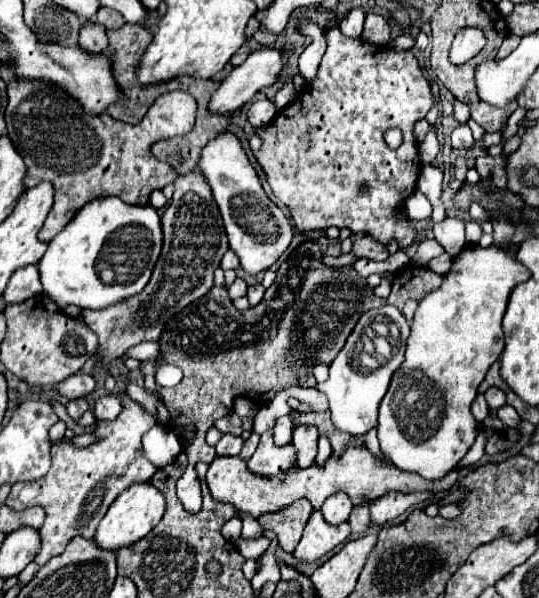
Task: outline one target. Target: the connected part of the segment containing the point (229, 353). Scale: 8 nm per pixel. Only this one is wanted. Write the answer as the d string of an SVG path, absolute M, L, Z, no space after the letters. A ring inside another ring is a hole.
M312 239L304 241L282 261L276 281L266 289L264 299L256 307L238 311L226 287L220 287L220 293L214 287L208 295L176 313L162 333L162 353L156 363L180 367L184 377L178 385L160 387L154 379L154 363L142 363L146 389L156 391L164 407L168 407L170 427L176 429L176 435L184 439L194 429L194 435L184 445L188 466L176 483L177 497L189 513L197 513L202 507L195 465L198 461L210 461L210 449L202 449L202 439L216 419L232 411L236 395L244 395L260 407L266 405L274 393L298 387L300 379L306 379L316 363L330 365L368 309L388 303L404 309L408 299L420 301L442 283L442 275L426 267L406 267L394 275L390 297L380 299L352 265L336 269L326 267L322 259L320 245Z

